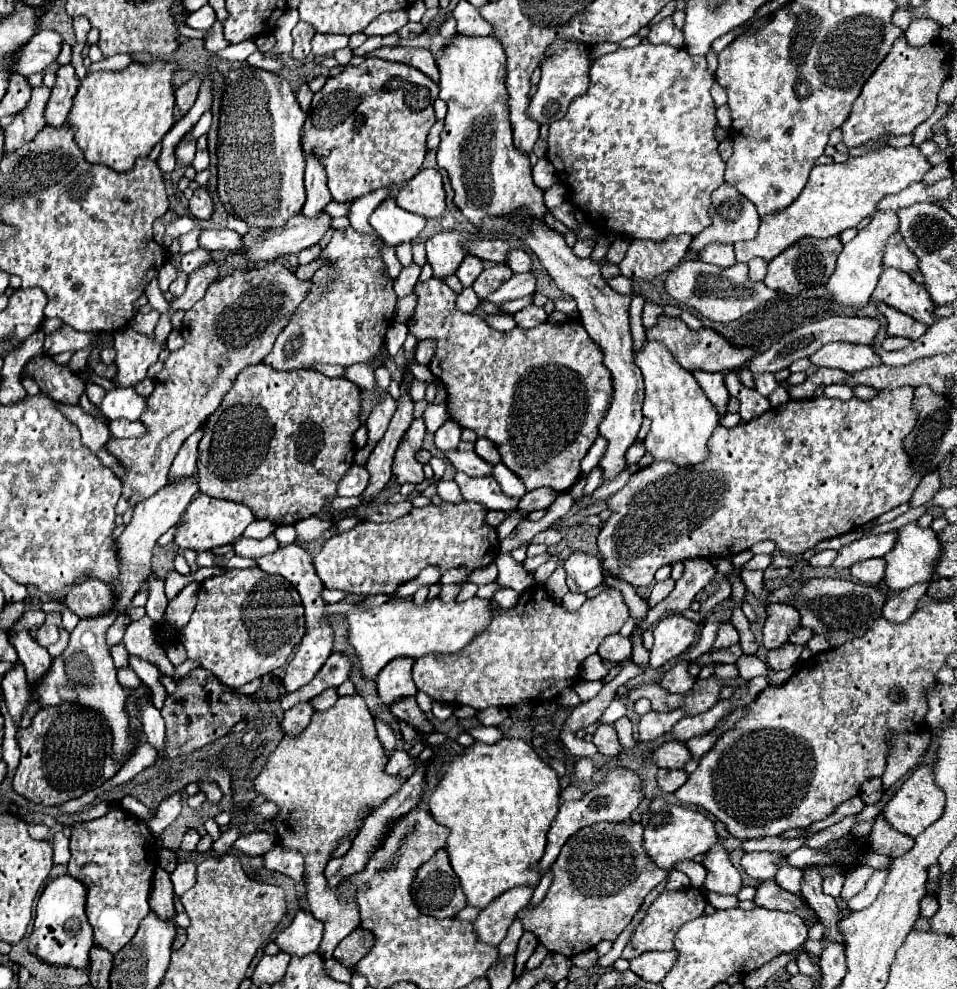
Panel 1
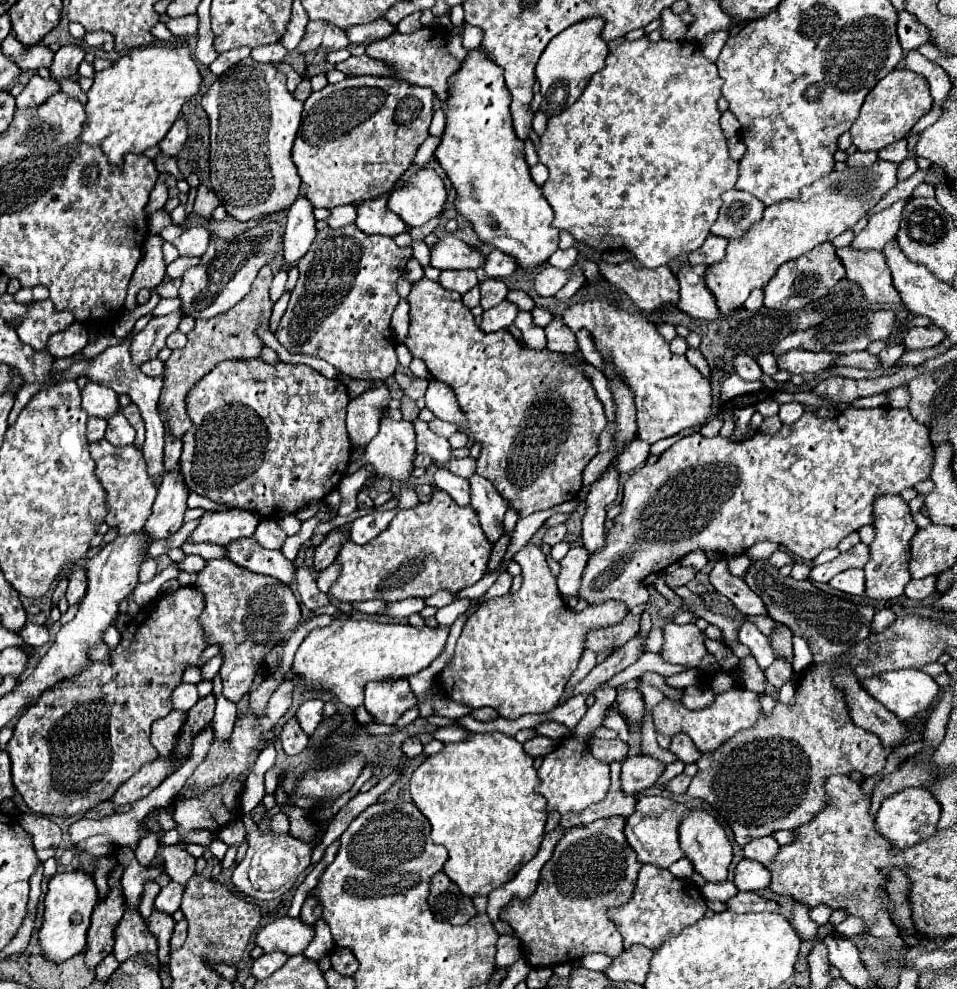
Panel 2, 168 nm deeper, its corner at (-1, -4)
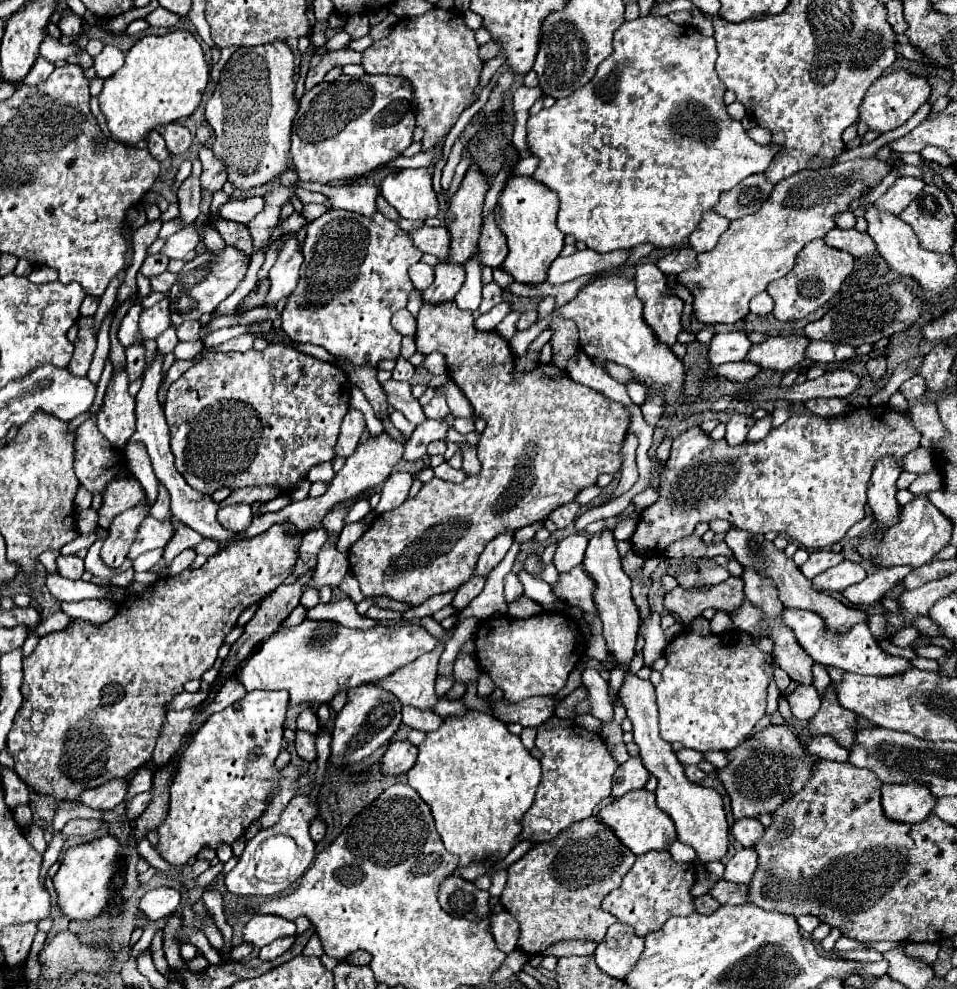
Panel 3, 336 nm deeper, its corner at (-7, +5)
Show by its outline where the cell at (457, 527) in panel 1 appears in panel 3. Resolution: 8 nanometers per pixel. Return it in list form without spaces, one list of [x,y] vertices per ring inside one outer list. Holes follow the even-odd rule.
[[[453,301],[421,307],[415,341],[417,351],[423,355],[433,351],[445,355],[449,377],[463,389],[475,413],[487,421],[487,427],[477,443],[477,457],[481,463],[479,475],[467,475],[459,485],[433,477],[421,487],[415,499],[377,515],[363,537],[349,549],[351,571],[365,597],[387,595],[409,607],[417,607],[437,593],[467,583],[475,571],[479,553],[483,553],[487,541],[503,533],[503,529],[517,531],[525,525],[543,521],[557,507],[571,503],[581,489],[595,485],[599,475],[617,473],[623,463],[621,447],[631,423],[625,405],[607,399],[591,387],[575,383],[565,371],[551,363],[539,365],[531,373],[515,375],[509,343],[495,331],[477,331],[473,327],[473,313],[461,311]]]

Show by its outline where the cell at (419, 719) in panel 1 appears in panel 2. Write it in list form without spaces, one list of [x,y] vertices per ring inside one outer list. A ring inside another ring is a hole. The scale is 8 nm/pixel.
[[[411,736],[409,740],[403,742],[403,754],[405,754],[407,758],[415,758],[415,756],[419,756],[421,752],[423,752],[423,744],[421,744],[421,740],[417,740],[417,736]]]

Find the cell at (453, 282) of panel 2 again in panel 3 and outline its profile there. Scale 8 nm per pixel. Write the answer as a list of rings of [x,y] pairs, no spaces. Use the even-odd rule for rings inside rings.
[[[439,263],[439,265],[435,265],[433,285],[427,287],[425,291],[421,291],[421,301],[431,303],[431,305],[453,301],[453,297],[461,289],[463,281],[465,281],[465,269],[461,265]]]

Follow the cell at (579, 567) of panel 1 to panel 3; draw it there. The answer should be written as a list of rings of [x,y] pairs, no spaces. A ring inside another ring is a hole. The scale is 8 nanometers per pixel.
[[[573,533],[565,537],[555,551],[555,567],[559,573],[569,573],[573,567],[581,565],[585,549],[587,549],[589,539],[581,533]]]

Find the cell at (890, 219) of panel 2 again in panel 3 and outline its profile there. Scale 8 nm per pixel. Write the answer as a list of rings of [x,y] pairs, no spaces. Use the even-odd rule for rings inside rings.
[[[899,177],[885,195],[881,195],[877,199],[877,207],[881,211],[889,211],[893,215],[899,215],[911,199],[915,199],[919,195],[919,191],[925,187],[925,183],[917,177]]]

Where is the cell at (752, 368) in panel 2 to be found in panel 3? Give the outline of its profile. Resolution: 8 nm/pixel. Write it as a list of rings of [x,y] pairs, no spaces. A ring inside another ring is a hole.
[[[743,331],[715,333],[709,343],[709,361],[711,365],[719,365],[727,361],[743,361],[749,349],[751,349],[751,341]]]

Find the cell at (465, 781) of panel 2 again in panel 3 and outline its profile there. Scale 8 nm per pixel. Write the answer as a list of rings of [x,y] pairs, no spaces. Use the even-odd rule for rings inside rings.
[[[467,711],[463,717],[445,717],[437,731],[427,733],[423,743],[417,747],[419,757],[415,767],[407,773],[409,785],[429,805],[437,831],[445,843],[445,849],[457,855],[459,867],[469,861],[487,859],[495,853],[505,857],[517,843],[521,833],[521,817],[533,805],[535,789],[541,781],[541,765],[523,747],[521,739],[507,731],[507,725],[489,713]]]

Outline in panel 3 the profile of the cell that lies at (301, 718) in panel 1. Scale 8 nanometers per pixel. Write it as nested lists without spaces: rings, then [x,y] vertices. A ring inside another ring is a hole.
[[[297,731],[297,733],[295,733],[295,751],[297,751],[299,759],[303,759],[303,761],[315,761],[315,759],[317,759],[315,737],[313,737],[311,733]]]

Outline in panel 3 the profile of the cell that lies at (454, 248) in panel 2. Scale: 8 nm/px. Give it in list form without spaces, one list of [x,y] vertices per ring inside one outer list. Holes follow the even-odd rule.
[[[419,227],[409,231],[409,237],[413,239],[415,247],[421,253],[431,253],[441,261],[447,261],[449,255],[449,231],[445,227]]]

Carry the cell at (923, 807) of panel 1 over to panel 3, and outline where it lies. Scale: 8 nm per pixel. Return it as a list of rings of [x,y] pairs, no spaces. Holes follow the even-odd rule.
[[[884,784],[881,787],[881,805],[887,819],[901,823],[919,823],[925,821],[931,813],[935,797],[925,785]]]

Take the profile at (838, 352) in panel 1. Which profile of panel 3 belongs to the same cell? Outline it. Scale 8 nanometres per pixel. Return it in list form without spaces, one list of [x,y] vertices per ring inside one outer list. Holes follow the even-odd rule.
[[[799,335],[769,337],[767,341],[751,347],[751,353],[747,353],[747,361],[759,365],[761,371],[773,369],[785,373],[789,369],[795,369],[805,359],[807,343],[809,339]]]

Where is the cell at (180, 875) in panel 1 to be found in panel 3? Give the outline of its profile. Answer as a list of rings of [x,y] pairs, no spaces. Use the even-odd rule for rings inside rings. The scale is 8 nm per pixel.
[[[159,887],[159,889],[147,891],[141,897],[137,911],[149,921],[157,921],[161,917],[167,917],[179,905],[179,901],[181,901],[181,895],[175,889]]]

